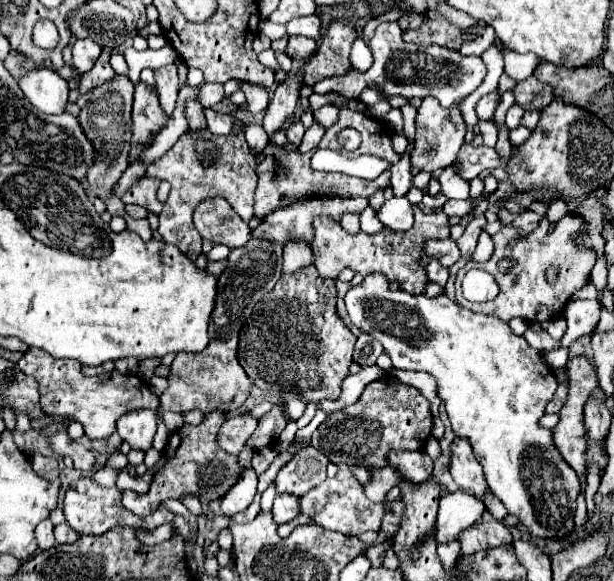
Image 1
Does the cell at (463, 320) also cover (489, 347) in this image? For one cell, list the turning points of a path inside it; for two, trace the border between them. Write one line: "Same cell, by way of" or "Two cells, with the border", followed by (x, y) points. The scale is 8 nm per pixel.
Same cell, by way of (481, 334)

